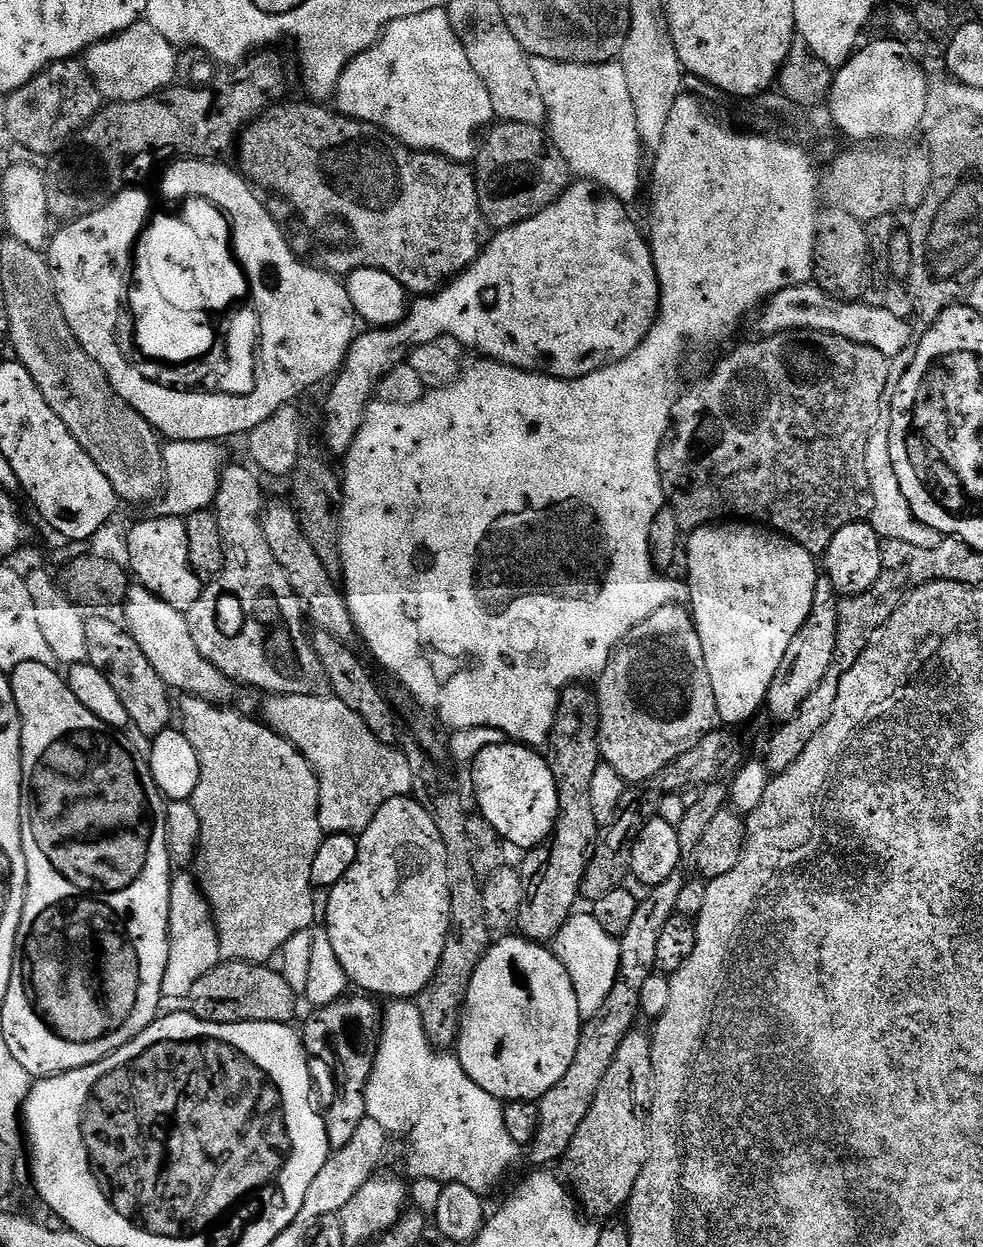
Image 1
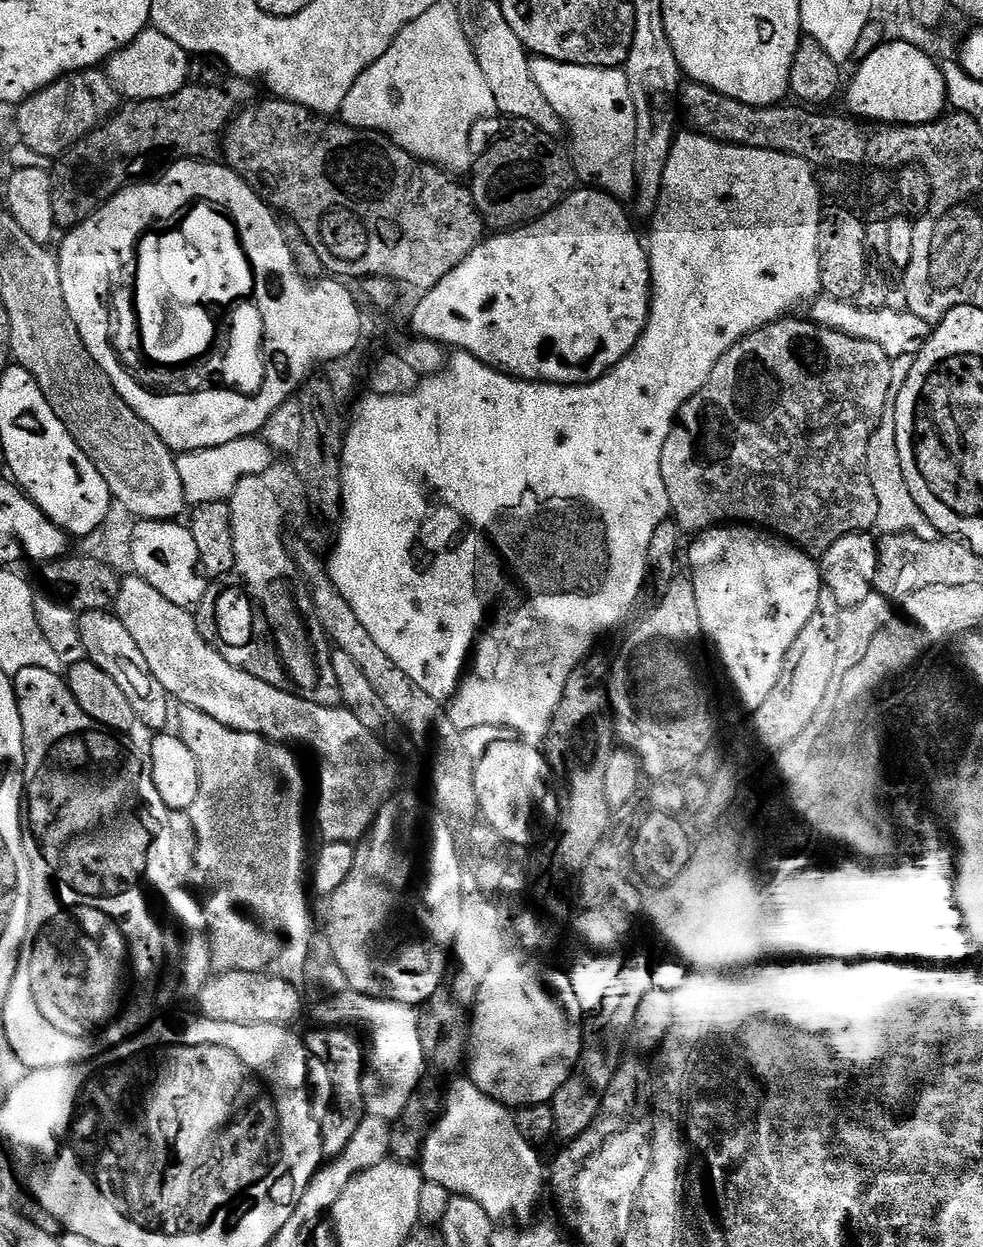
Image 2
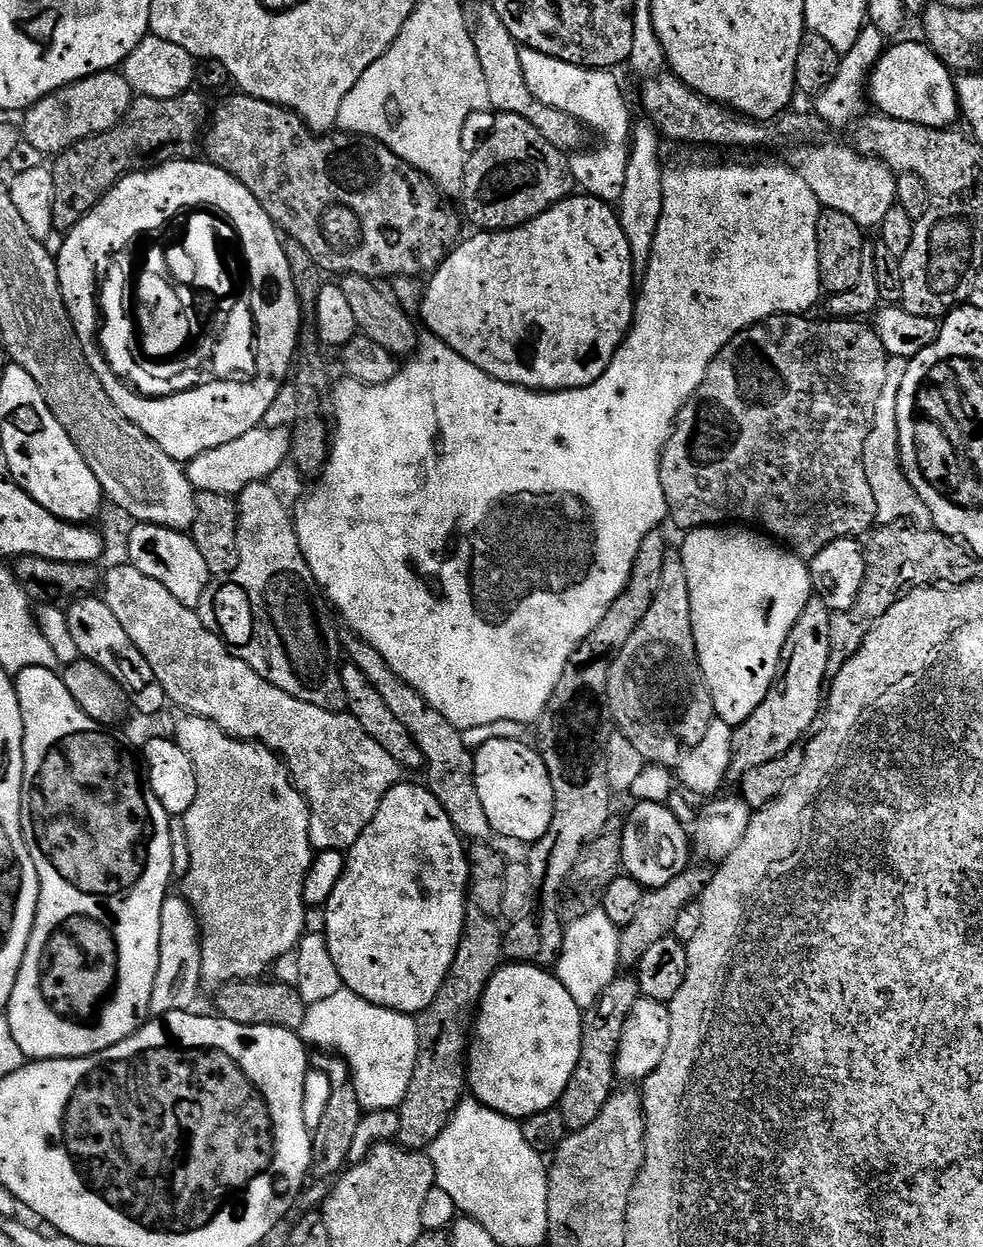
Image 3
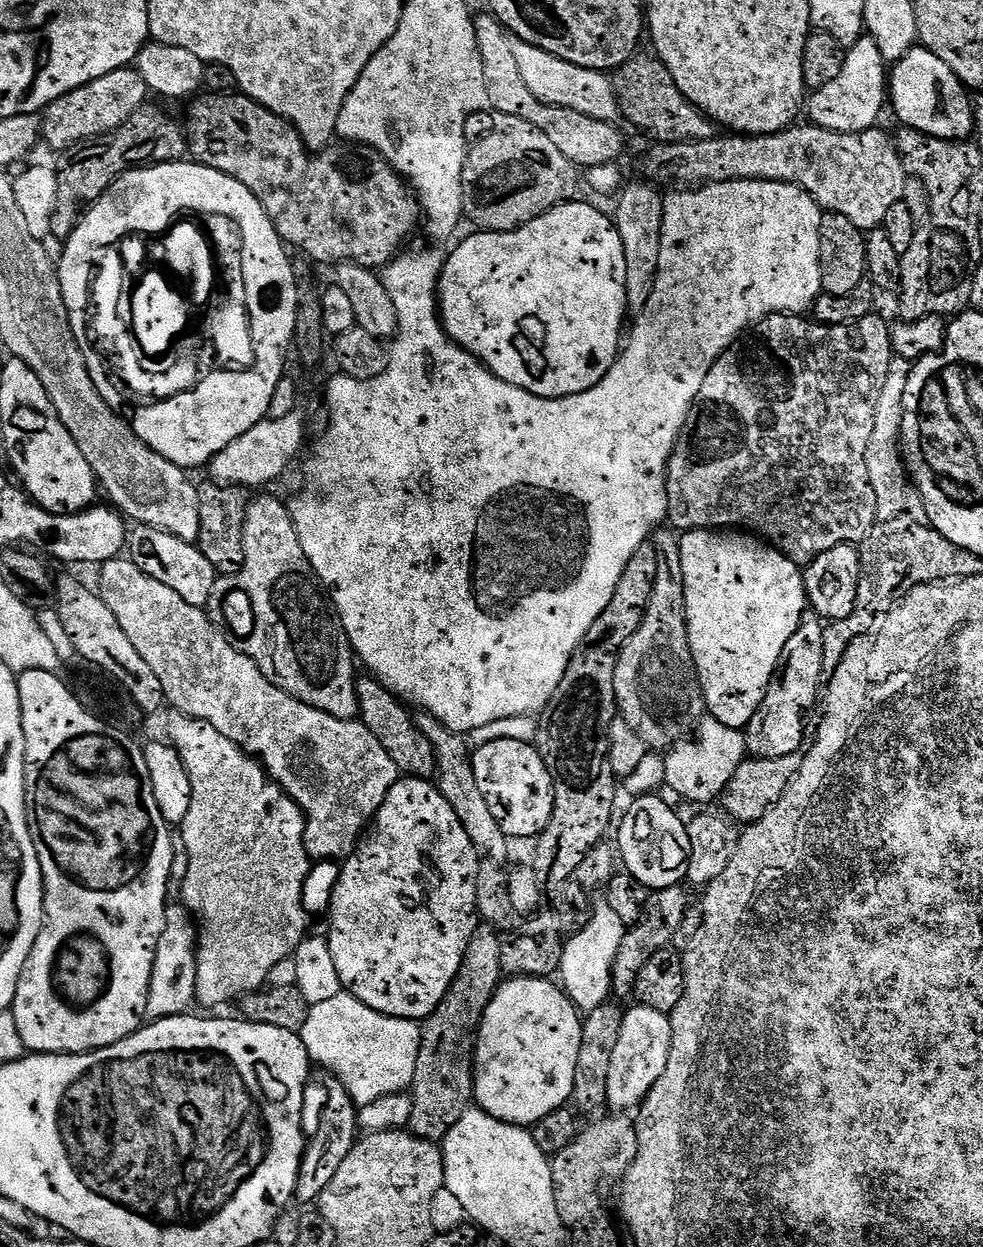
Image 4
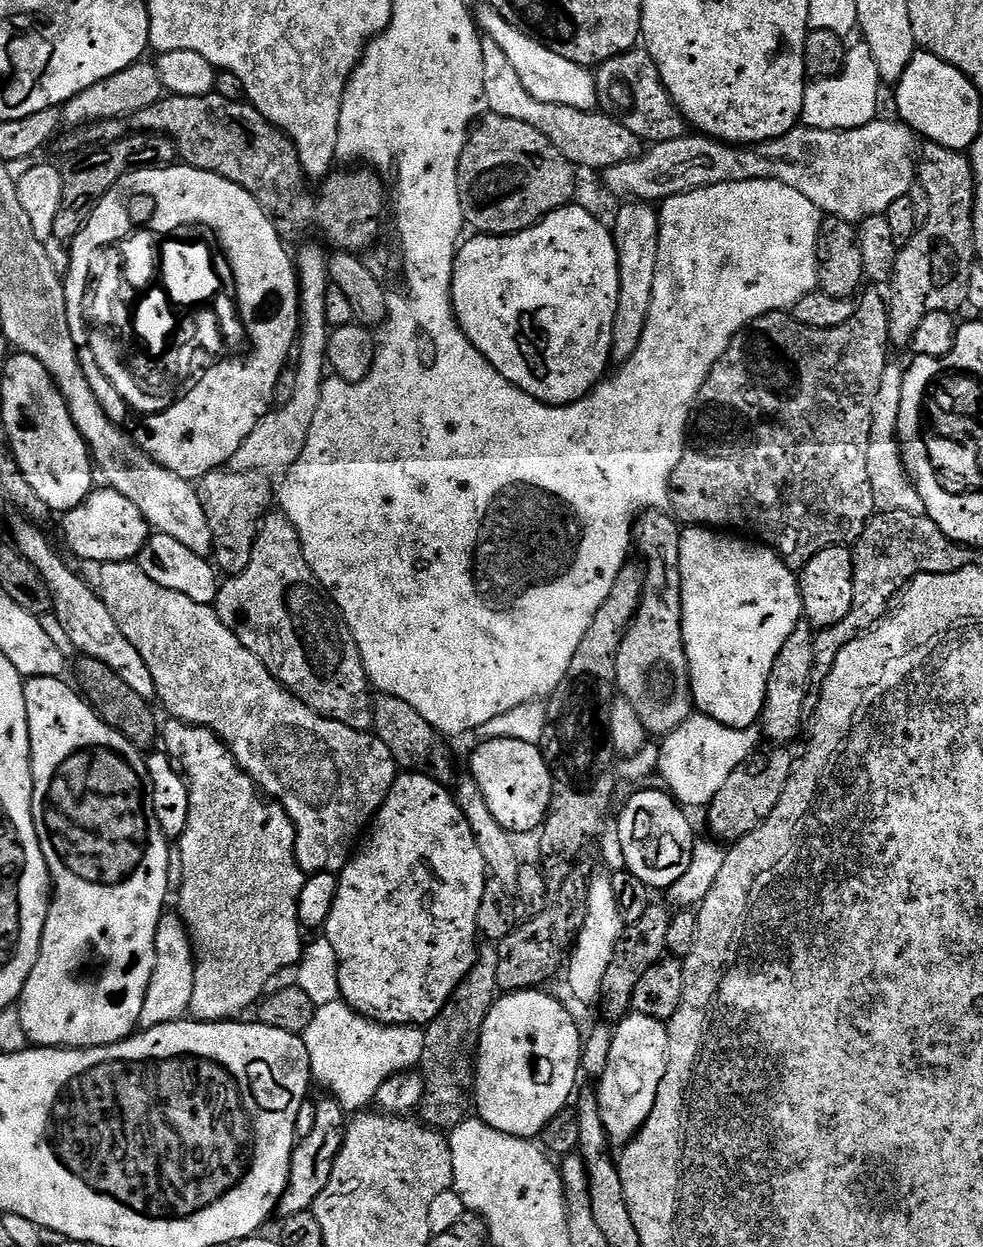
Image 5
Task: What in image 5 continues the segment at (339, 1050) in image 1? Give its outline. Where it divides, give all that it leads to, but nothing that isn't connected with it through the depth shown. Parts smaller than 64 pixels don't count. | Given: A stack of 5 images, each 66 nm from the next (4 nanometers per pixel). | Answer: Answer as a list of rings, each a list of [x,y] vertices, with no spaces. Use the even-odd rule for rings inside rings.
[[[333,1098],[325,1099],[317,1102],[316,1109],[312,1112],[312,1129],[309,1130],[308,1136],[299,1137],[292,1155],[290,1178],[278,1209],[279,1215],[282,1214],[281,1217],[287,1218],[312,1209],[318,1194],[326,1190],[326,1182],[330,1182],[330,1174],[334,1174],[334,1162],[344,1142],[344,1131],[348,1129],[349,1117],[338,1101]]]

